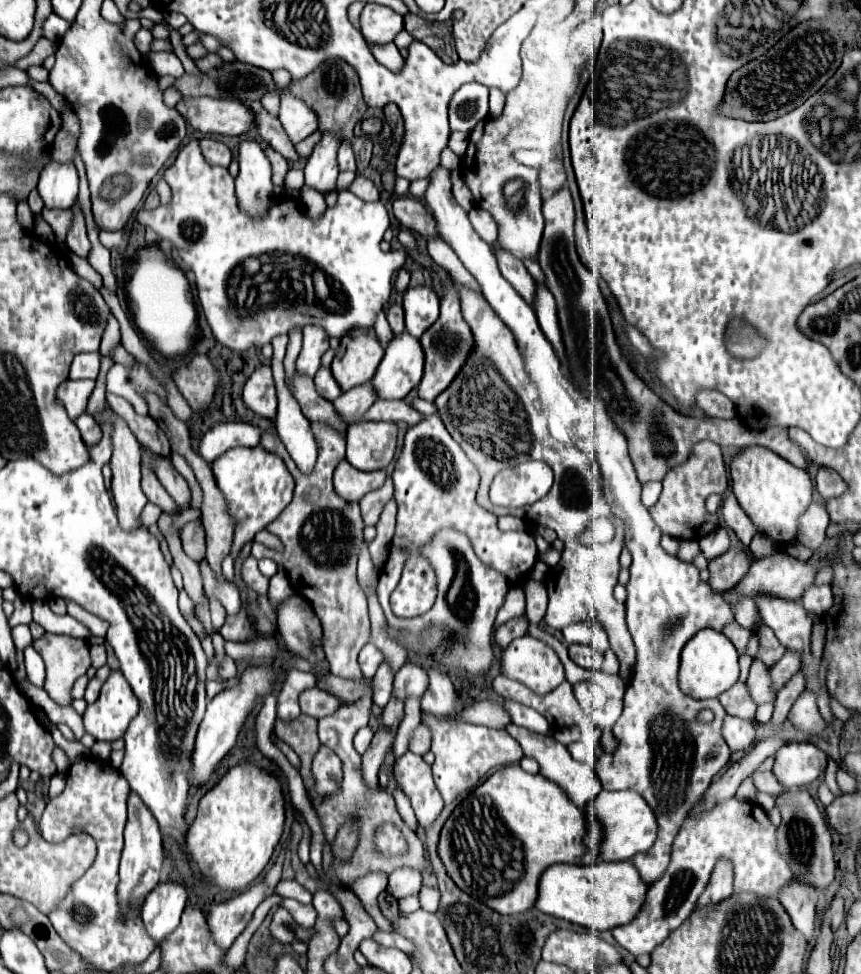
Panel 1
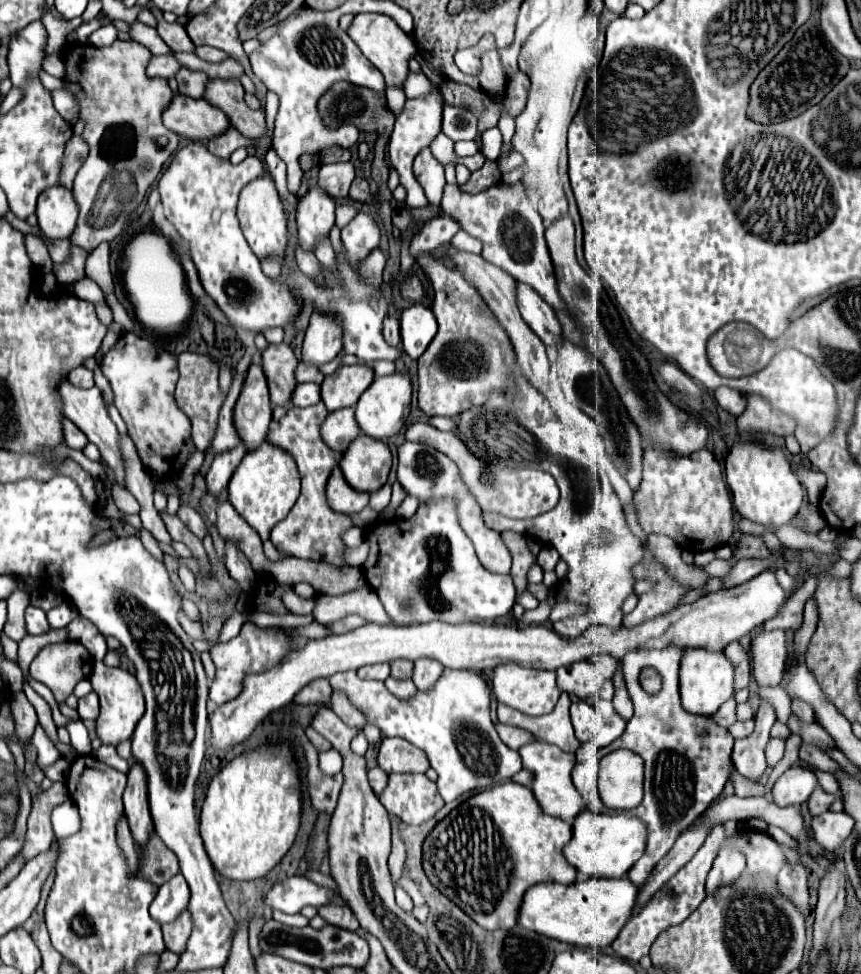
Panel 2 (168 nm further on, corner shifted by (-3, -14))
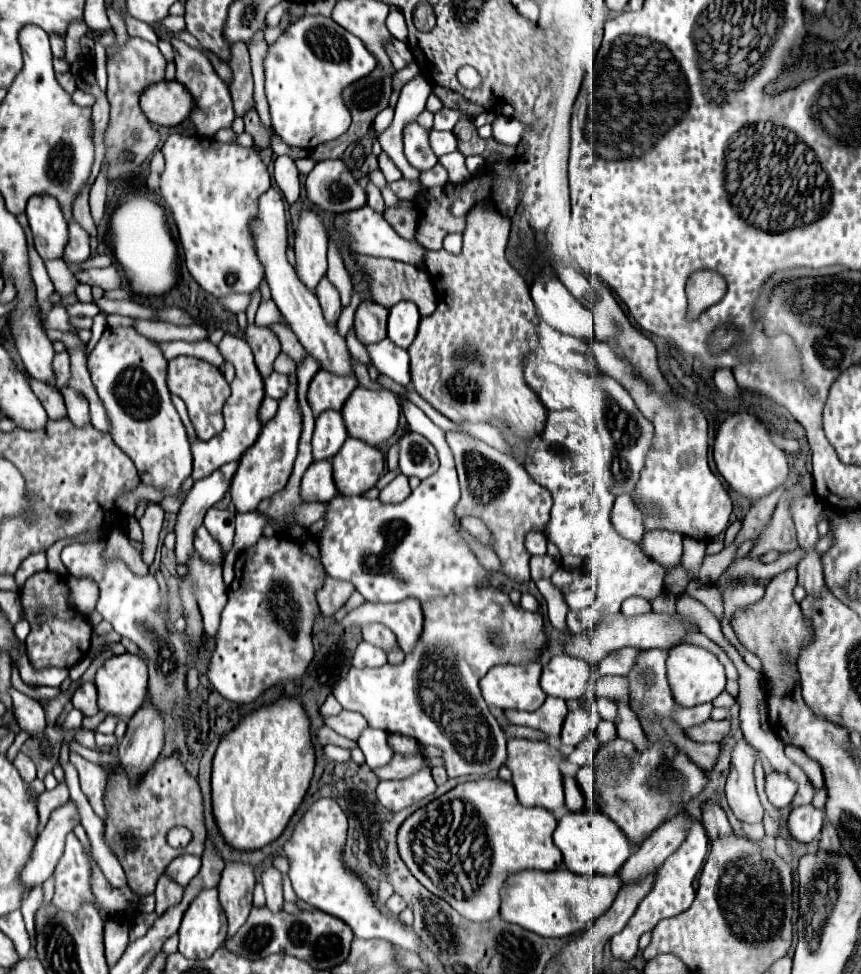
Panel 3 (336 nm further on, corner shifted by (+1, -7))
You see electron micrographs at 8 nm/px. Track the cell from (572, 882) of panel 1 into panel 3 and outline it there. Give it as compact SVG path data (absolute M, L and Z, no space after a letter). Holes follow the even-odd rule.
M557 868L551 872L523 870L511 874L501 892L499 916L545 938L565 938L589 930L595 920L613 904L619 892L617 876L579 876Z

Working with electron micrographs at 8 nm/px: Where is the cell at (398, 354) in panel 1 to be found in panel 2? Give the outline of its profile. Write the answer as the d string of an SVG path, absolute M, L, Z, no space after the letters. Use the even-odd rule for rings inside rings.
M395 371L393 375L387 375L387 377L375 377L375 381L367 387L367 391L363 393L363 397L355 407L355 419L361 431L373 439L387 441L403 427L409 415L411 395L413 395L413 383L411 383L409 371Z

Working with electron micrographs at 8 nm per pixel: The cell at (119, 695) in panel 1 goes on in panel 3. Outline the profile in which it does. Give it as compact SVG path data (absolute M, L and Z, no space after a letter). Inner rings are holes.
M117 654L97 670L95 684L99 690L99 708L105 714L131 718L147 696L147 660L139 654Z

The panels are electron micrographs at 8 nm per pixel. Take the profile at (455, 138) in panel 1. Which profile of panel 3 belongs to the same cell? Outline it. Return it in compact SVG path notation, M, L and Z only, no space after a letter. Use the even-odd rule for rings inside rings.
M459 152L443 154L437 160L439 160L439 164L443 164L447 168L449 180L453 180L453 182L463 182L463 180L467 180L471 176L469 170L467 170L467 166L465 166L465 158Z

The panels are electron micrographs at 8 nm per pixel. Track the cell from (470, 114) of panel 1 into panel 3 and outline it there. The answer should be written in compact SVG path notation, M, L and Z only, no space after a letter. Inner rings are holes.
M441 108L439 112L435 112L435 122L433 122L433 130L453 130L455 122L459 122L461 114L457 110L451 108Z

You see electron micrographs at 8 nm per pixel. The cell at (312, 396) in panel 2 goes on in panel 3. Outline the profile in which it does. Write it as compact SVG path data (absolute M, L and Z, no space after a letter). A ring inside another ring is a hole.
M271 372L271 376L267 376L265 382L265 394L279 400L281 396L285 396L287 388L289 388L289 380L285 374L277 374L277 372Z

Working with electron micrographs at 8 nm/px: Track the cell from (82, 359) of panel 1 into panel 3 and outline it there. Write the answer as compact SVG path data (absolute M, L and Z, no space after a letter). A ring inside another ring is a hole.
M57 352L53 368L55 368L55 386L61 390L69 382L69 354L67 352Z

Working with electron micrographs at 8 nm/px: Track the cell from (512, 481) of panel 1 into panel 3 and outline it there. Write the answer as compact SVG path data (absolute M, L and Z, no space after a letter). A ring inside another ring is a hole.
M447 432L447 444L455 456L461 498L459 506L455 506L457 518L475 516L487 524L491 532L493 550L501 560L501 574L517 584L525 584L531 580L529 576L529 558L531 554L525 550L525 536L533 530L543 532L549 522L549 510L553 506L551 494L547 488L539 486L527 470L517 464L511 456L501 454L489 444L461 432Z

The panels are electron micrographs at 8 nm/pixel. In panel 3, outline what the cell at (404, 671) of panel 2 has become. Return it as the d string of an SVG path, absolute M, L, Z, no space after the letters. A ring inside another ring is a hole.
M365 624L363 626L363 640L383 648L385 652L389 652L397 644L395 634L387 626L383 626L383 624Z

